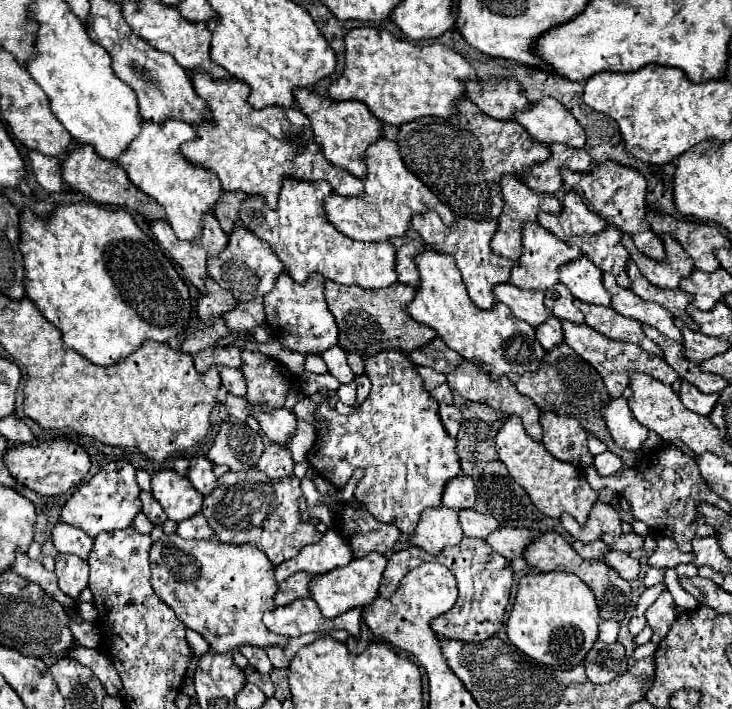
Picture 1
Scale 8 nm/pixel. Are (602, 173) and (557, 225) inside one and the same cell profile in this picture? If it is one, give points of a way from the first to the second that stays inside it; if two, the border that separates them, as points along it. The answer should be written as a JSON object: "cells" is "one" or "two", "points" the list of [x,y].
{"cells":"two","points":[[568,190],[578,192],[579,196],[585,201],[585,204],[595,214],[601,216],[608,225]]}

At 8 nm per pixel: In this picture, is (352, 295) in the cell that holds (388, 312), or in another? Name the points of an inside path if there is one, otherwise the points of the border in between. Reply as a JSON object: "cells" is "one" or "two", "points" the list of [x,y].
{"cells":"one","points":[[380,312]]}

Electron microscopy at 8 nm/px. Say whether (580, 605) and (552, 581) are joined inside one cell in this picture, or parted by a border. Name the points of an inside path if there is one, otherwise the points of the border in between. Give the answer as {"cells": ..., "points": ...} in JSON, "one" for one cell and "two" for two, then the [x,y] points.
{"cells":"one","points":[[569,595]]}

